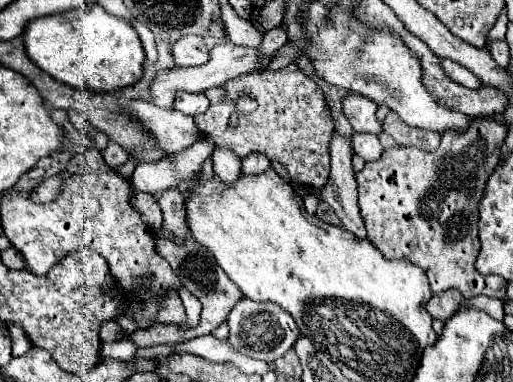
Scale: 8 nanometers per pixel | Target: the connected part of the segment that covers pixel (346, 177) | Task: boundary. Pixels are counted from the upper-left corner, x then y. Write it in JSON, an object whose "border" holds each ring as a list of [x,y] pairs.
{"border":[[[335,133],[330,142],[329,154],[330,176],[327,183],[319,189],[319,199],[335,209],[347,231],[351,231],[359,239],[365,239],[367,233],[357,207],[357,183],[351,167],[351,145]]]}

